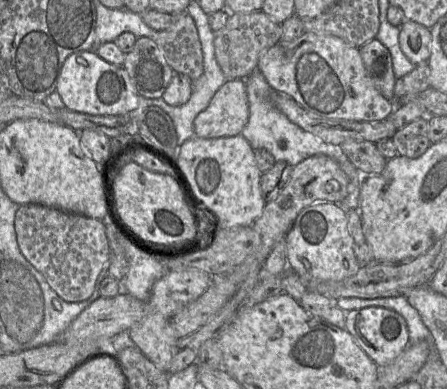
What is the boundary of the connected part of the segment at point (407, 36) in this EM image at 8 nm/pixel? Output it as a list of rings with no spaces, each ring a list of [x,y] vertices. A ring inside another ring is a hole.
[[[404,20],[399,28],[399,44],[406,57],[414,65],[427,62],[431,54],[430,28],[410,20]]]

